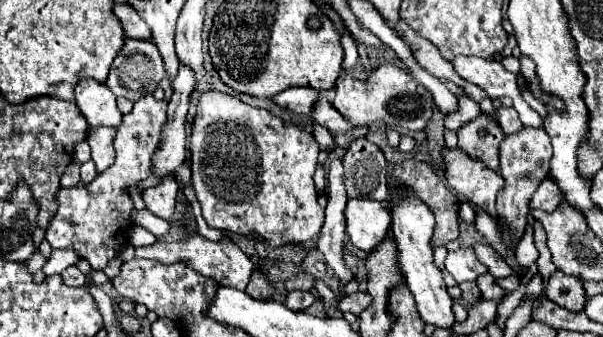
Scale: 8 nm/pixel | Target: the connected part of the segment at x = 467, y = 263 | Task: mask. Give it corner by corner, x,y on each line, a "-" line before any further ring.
472,247
448,253
446,261
444,261
444,267
456,279
456,283
476,281
482,273
488,273
488,269
476,259

